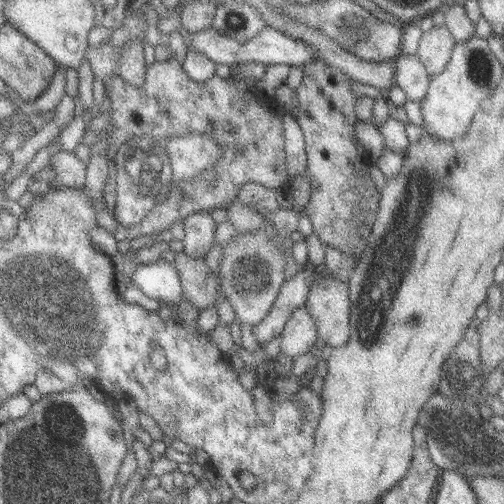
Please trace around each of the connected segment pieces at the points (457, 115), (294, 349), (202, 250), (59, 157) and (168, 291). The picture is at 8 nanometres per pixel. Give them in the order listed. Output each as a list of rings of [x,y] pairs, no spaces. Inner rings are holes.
[[[476,35],[465,42],[457,42],[443,71],[428,78],[425,96],[419,102],[421,130],[437,140],[459,139],[475,118],[480,102],[499,82],[502,66],[491,54],[485,39]]]
[[[304,305],[291,311],[278,336],[281,354],[290,356],[291,361],[313,348],[316,338],[315,327]]]
[[[207,212],[193,213],[182,221],[183,244],[185,256],[202,257],[214,244],[214,230],[217,220],[211,219]]]
[[[56,150],[51,153],[48,164],[51,170],[52,181],[57,185],[81,189],[84,181],[84,168],[80,160],[70,151]]]
[[[168,256],[161,257],[152,264],[137,264],[128,278],[130,283],[147,298],[153,298],[169,306],[182,301],[179,279]]]

